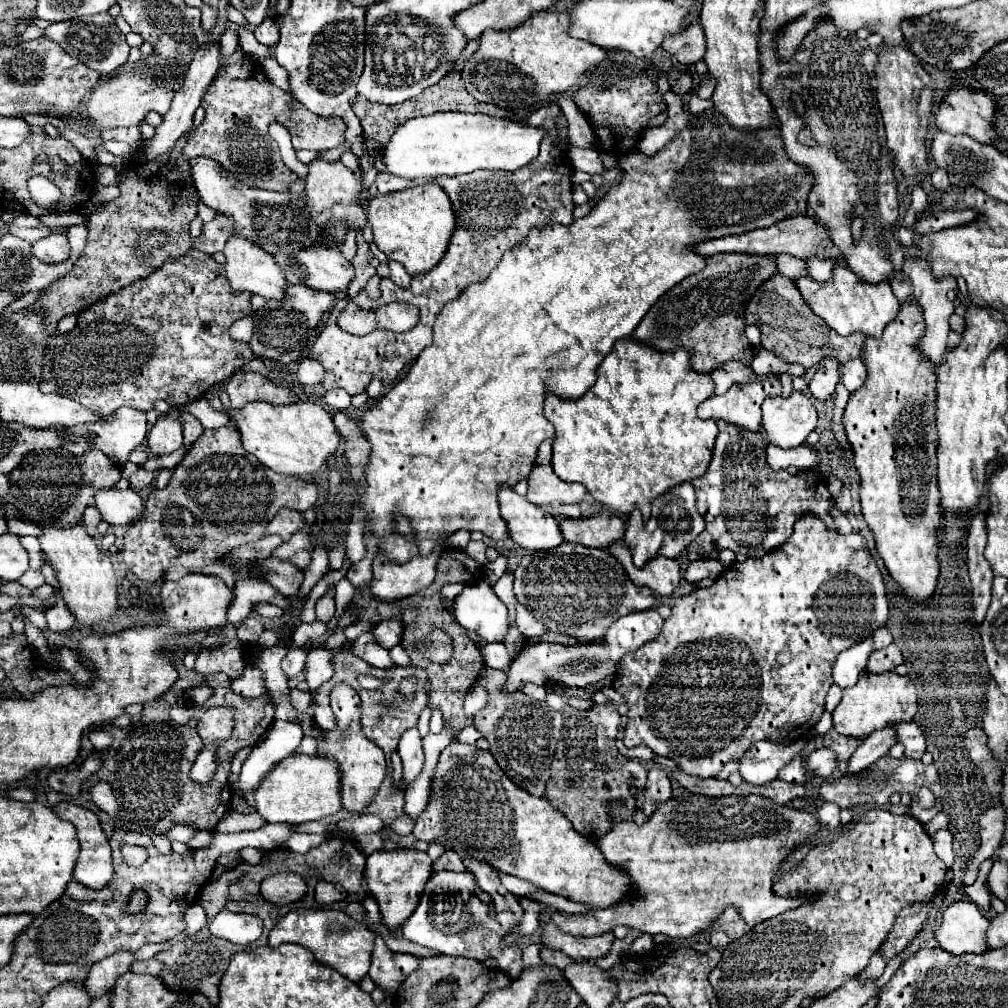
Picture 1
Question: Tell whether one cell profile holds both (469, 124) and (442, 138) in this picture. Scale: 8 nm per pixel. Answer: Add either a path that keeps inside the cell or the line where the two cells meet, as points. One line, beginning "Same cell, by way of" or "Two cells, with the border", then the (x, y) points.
Same cell, by way of (451, 143)

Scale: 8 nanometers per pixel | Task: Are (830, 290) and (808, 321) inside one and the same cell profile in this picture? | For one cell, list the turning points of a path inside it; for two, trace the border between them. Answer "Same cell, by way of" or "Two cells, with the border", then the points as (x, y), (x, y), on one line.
Two cells, with the border (802, 297), (804, 302), (810, 306), (812, 312), (822, 318), (822, 320), (825, 320), (829, 326)

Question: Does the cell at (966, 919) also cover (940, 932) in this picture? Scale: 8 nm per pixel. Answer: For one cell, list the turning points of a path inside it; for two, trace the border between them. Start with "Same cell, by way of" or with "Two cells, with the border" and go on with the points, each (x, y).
Same cell, by way of (953, 927)

